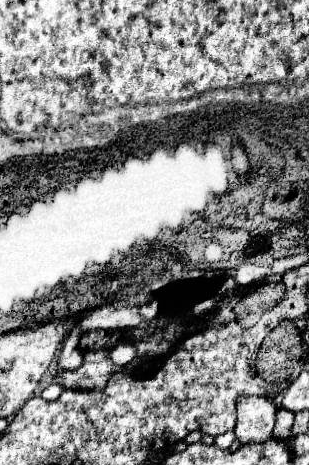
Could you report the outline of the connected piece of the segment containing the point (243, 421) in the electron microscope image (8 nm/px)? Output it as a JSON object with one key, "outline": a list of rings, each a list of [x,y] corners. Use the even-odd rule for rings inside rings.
{"outline":[[[242,396],[236,404],[236,410],[238,410],[238,422],[234,432],[242,444],[272,438],[276,406],[272,404],[270,398]]]}

